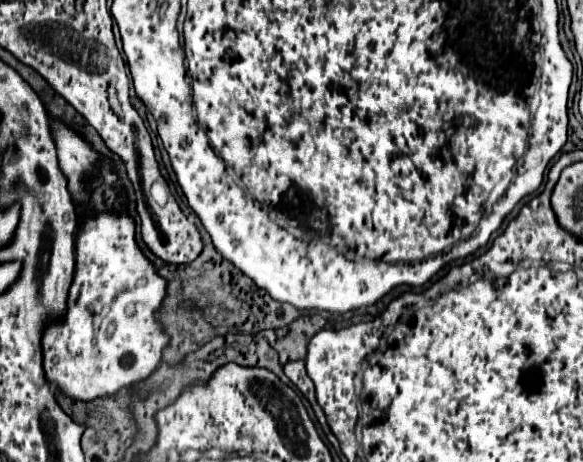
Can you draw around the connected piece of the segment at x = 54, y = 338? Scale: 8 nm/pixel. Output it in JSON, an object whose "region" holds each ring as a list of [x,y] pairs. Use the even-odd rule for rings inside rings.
{"region":[[[99,214],[79,221],[75,233],[75,271],[69,290],[67,316],[63,322],[47,326],[43,332],[43,368],[47,380],[59,386],[69,398],[95,400],[149,378],[161,364],[161,352],[167,346],[169,336],[157,324],[155,312],[165,298],[167,282],[157,276],[151,262],[143,256],[136,243],[133,218],[129,214]]]}

